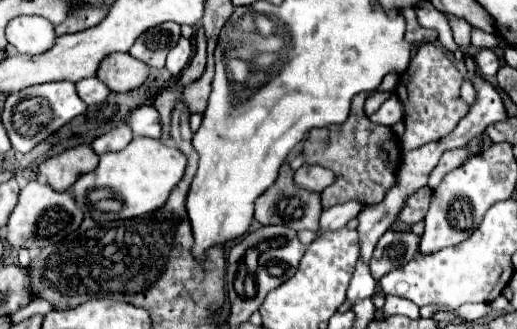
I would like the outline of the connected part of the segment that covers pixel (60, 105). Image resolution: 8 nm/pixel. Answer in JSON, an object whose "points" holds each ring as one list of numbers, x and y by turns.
{"points":[[47,82,27,88,33,96,41,96,53,110,53,120,47,124,47,132,53,134,75,116,87,110,87,104,77,96,73,82]]}

